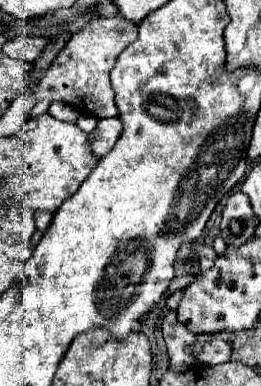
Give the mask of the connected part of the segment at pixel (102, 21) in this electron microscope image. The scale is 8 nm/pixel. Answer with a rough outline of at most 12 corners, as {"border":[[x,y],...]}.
{"border":[[122,17],[70,37],[34,87],[94,117],[118,117],[110,69],[138,37]]}

